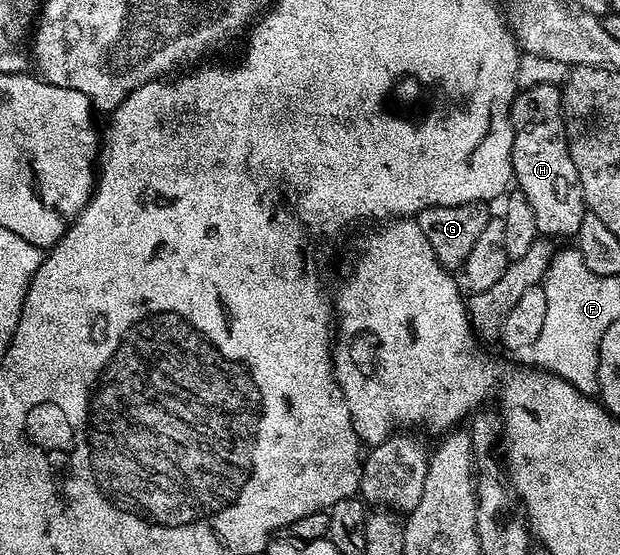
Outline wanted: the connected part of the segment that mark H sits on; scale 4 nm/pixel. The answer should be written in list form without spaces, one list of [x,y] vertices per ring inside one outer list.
[[[531,85],[528,89],[520,88],[511,100],[511,126],[513,127],[513,151],[511,152],[511,171],[518,192],[529,199],[529,207],[533,207],[533,216],[537,219],[540,234],[547,239],[555,237],[574,238],[581,227],[581,219],[589,211],[583,202],[581,179],[577,175],[577,167],[573,167],[573,159],[569,155],[567,142],[567,122],[563,120],[563,94],[560,86]]]

